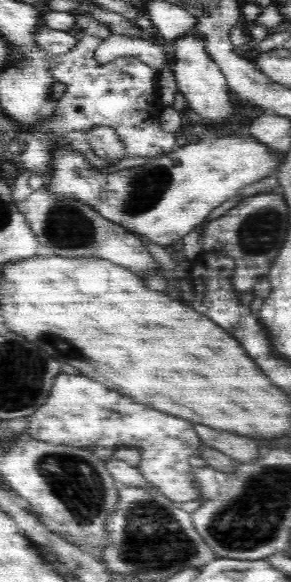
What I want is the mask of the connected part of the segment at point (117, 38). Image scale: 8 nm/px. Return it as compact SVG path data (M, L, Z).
M112 33L100 43L96 60L99 65L105 65L105 63L111 63L126 55L136 57L139 61L157 69L163 68L165 64L169 65L171 69L173 59L167 59L164 49L163 43L155 45L153 40Z

